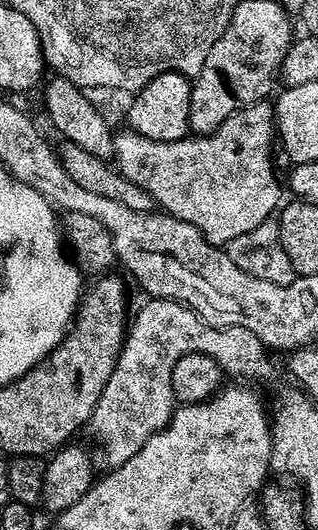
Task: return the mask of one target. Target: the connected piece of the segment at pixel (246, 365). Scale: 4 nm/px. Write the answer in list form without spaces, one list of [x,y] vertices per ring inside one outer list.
[[[149,297],[147,301],[127,327],[124,349],[86,425],[87,432],[96,437],[108,468],[130,460],[150,436],[172,419],[172,373],[182,356],[209,354],[217,360],[240,358],[240,374],[244,380],[264,378],[272,370],[268,363],[269,351],[254,332],[237,326],[209,326],[189,306],[169,298]]]

